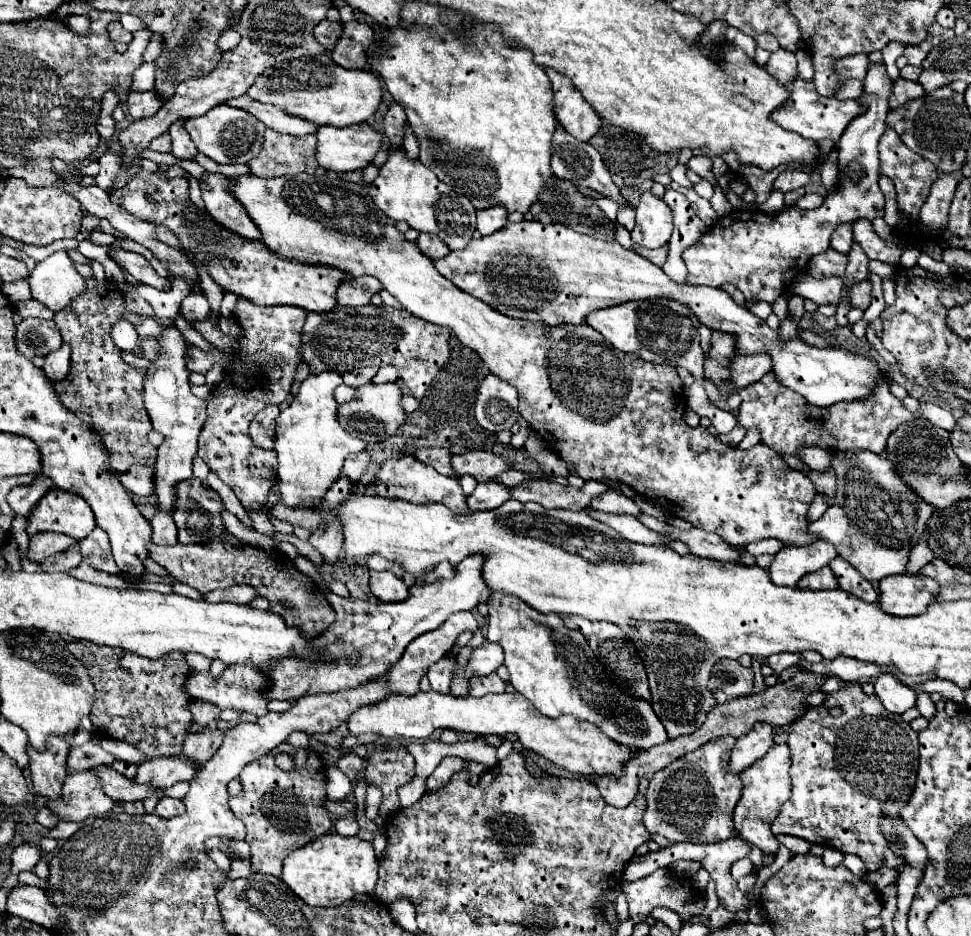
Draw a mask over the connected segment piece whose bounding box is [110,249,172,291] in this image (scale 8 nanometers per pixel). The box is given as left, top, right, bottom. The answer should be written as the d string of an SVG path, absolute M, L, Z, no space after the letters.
M112 249L110 251L110 257L118 263L118 267L124 271L124 273L130 273L134 275L140 283L146 283L146 285L152 285L156 289L170 289L172 285L172 279L170 277L160 277L152 265L138 253L132 253L132 251L124 251L124 249Z

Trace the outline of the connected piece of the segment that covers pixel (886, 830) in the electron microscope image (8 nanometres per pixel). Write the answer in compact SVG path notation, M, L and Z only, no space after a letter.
M880 817L880 831L884 833L888 847L902 857L908 865L916 867L916 869L924 869L928 863L928 855L924 845L920 845L920 841L916 841L916 837L912 835L912 831L908 829L908 825L904 825L904 821L894 821L890 817Z

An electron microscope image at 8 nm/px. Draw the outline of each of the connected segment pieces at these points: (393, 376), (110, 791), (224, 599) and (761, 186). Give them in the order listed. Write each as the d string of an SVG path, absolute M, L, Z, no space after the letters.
M388 365L378 371L378 375L372 379L372 383L386 383L386 381L398 381L398 369Z
M100 765L100 767L94 767L92 771L96 773L96 777L100 777L104 793L116 803L140 801L140 799L146 799L156 793L156 789L152 789L148 785L138 785L138 783L126 779L124 775L120 775L118 771L114 771L112 767Z
M234 585L234 587L228 587L224 591L216 589L216 591L204 595L204 599L208 603L238 603L238 605L246 605L254 597L256 597L256 593L250 585Z
M732 151L726 153L722 159L728 163L728 167L730 167L738 177L742 177L742 179L750 185L750 189L756 193L756 203L764 203L764 201L768 199L770 191L772 191L772 181L776 179L776 175L778 175L780 171L784 171L786 167L792 167L792 165L784 165L784 167L778 167L778 169L766 173L766 171L762 171L762 169L758 169L758 167L740 165L736 153L732 153Z

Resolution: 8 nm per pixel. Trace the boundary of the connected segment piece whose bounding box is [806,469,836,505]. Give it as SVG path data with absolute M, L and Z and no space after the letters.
M830 469L824 471L806 471L806 475L812 479L812 483L816 485L818 493L824 493L828 497L828 503L832 505L834 501L834 487L836 487L836 475L830 473Z

